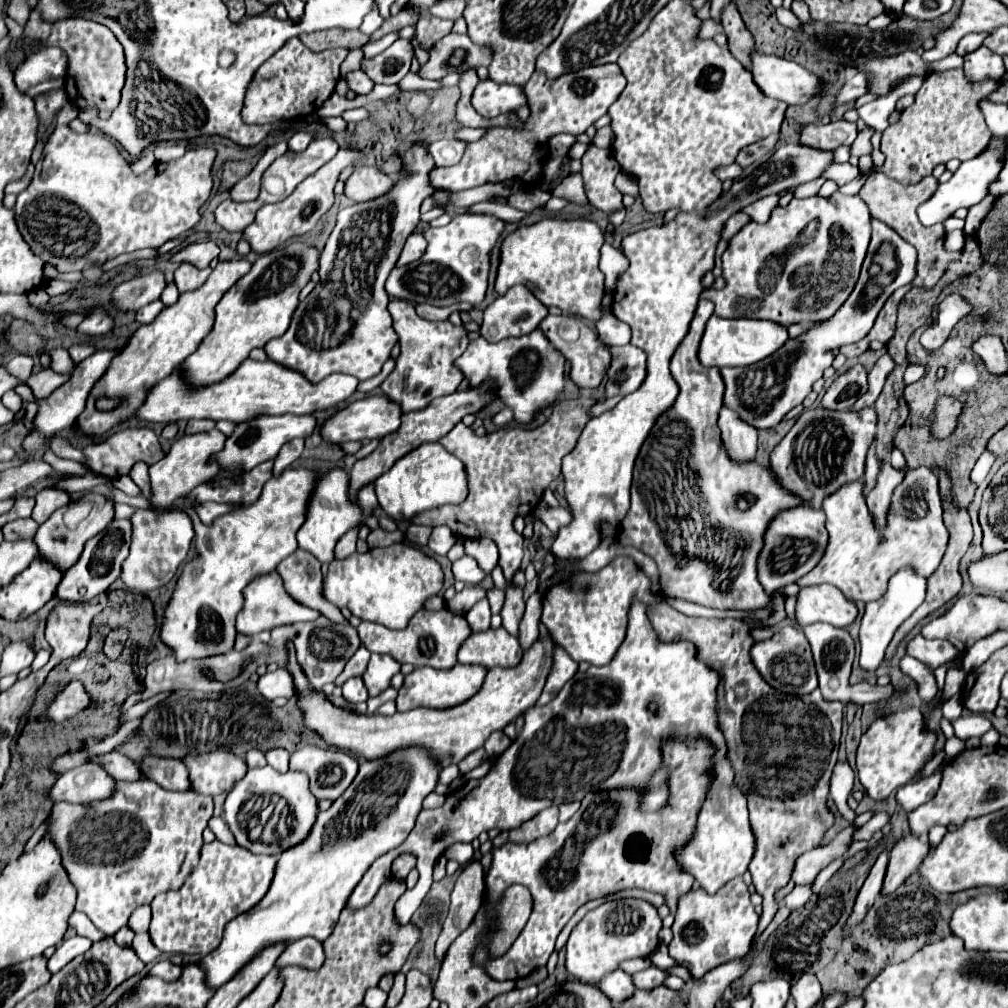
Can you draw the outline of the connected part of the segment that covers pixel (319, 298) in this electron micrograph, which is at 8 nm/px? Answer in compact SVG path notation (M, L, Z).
M414 143L402 155L406 177L396 179L388 195L380 195L380 199L370 199L368 203L354 203L338 213L336 227L320 255L320 281L294 311L288 331L264 347L270 361L302 373L312 383L332 373L348 373L358 381L380 373L398 341L386 309L388 295L384 281L396 265L406 237L420 221L422 201L440 191L428 183L432 167L436 163L428 153L428 143Z

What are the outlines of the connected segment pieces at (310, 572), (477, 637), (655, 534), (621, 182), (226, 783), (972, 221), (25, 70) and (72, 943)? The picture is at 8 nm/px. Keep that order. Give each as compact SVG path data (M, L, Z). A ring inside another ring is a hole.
M298 549L278 565L278 573L284 579L286 591L300 605L318 611L332 623L348 623L342 617L340 609L336 609L328 599L324 599L320 561L314 555Z
M502 627L472 633L458 651L458 661L468 665L492 667L516 667L522 659L522 647L516 637L508 635Z
M700 301L698 303L698 309L696 309L696 315L690 323L690 329L688 329L688 335L684 339L684 343L680 343L680 347L676 349L676 355L672 357L670 361L670 371L672 371L672 377L674 381L678 383L680 387L680 395L676 397L676 403L664 411L664 415L660 415L660 419L656 419L648 439L642 443L642 449L640 449L640 455L636 457L636 465L634 465L634 479L632 479L632 505L630 505L630 511L626 513L624 521L620 523L618 527L618 539L622 545L632 545L640 551L644 551L646 555L650 555L656 565L658 565L658 571L660 571L660 585L664 589L664 593L668 593L668 581L678 581L678 597L680 599L686 599L686 601L692 601L692 603L698 603L698 605L704 605L704 607L712 607L712 609L762 609L766 603L768 603L768 597L756 577L756 555L760 555L760 547L764 547L764 531L768 529L768 523L784 509L792 509L792 507L800 507L804 505L804 501L800 497L796 497L794 493L790 493L786 487L782 487L782 483L776 479L776 475L768 469L768 467L762 467L758 465L756 461L752 463L732 463L728 459L728 451L724 451L724 445L722 445L722 439L720 439L720 429L716 425L718 421L718 413L720 413L720 407L722 407L722 395L724 395L724 381L720 377L720 371L716 367L702 367L700 361L698 361L698 345L700 345L700 339L702 339L702 333L704 333L704 327L706 327L706 321L710 319L710 315L714 313L714 307L712 307L712 301ZM672 455L686 455L686 461L678 461L678 463L672 463ZM662 519L680 519L680 529L678 533L674 531L674 527L670 527L670 545L668 547L668 531L662 531L660 523ZM718 551L724 553L724 559L726 559L726 553L728 553L728 565L720 565L718 561Z
M626 171L618 173L618 177L616 177L616 189L622 195L634 195L634 197L638 197L638 181L636 181L634 175L630 175Z
M218 749L204 755L188 755L184 763L190 771L192 791L210 797L232 791L232 787L248 771L246 761L228 749Z
M986 197L986 199L982 199L978 205L974 205L974 207L970 207L970 209L968 209L966 225L964 225L966 235L974 235L974 233L976 233L976 229L978 229L978 227L980 227L980 223L982 223L982 219L984 219L984 217L986 217L986 213L990 211L990 207L992 207L992 203L994 203L994 199L996 199L996 197Z
M56 47L40 49L16 69L14 81L20 91L26 91L28 87L42 83L44 79L64 77L66 67L68 67L68 55L64 55L64 51Z
M80 935L62 941L62 943L56 947L56 953L48 959L48 969L50 969L52 973L58 973L64 965L68 965L74 957L86 953L90 947L92 947L92 941L86 939L86 937L80 937Z

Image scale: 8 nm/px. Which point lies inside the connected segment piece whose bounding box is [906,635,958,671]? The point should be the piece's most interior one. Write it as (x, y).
(932, 653)

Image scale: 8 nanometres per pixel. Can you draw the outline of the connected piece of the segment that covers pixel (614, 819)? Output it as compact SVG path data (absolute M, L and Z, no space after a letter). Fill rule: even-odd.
M690 735L662 739L660 749L662 765L668 769L666 783L670 791L662 809L654 813L642 811L642 789L638 787L588 793L580 809L566 823L560 823L552 835L528 845L506 843L492 853L494 861L486 875L490 895L498 897L508 885L518 883L530 889L533 899L528 923L506 955L490 961L484 949L476 953L476 963L482 965L492 979L524 979L538 967L544 967L554 951L558 933L586 901L638 887L664 895L670 911L676 911L678 897L690 891L694 883L692 875L684 873L676 861L676 851L684 849L694 837L696 817L714 775L714 747L702 735Z

